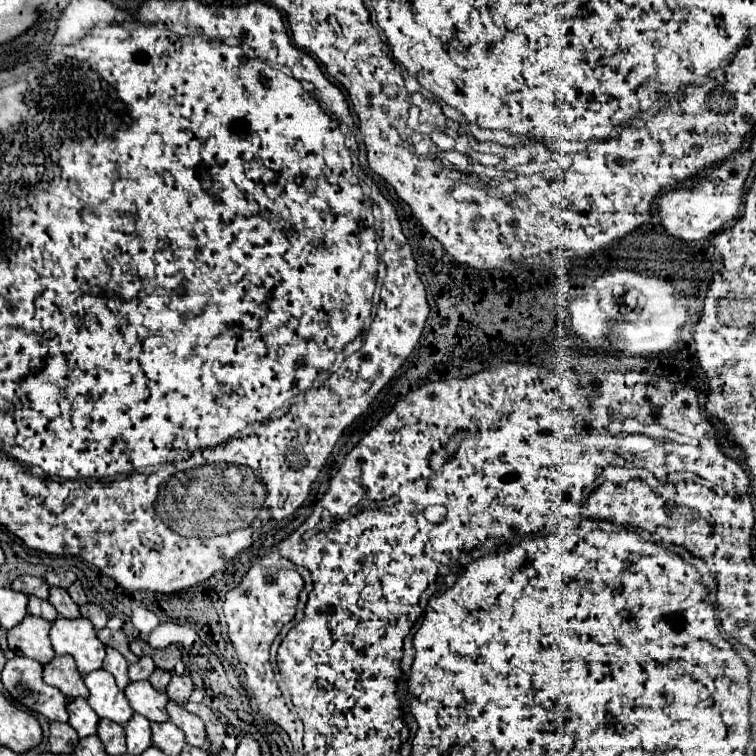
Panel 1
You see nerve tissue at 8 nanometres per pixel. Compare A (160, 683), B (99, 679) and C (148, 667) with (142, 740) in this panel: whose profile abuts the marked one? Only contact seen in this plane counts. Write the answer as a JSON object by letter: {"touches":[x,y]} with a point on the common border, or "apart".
{"A":"apart","B":{"touches":[130,718]},"C":"apart"}

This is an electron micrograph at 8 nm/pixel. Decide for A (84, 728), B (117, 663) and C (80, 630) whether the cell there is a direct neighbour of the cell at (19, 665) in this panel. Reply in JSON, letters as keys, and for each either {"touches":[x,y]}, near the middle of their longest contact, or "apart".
{"A":{"touches":[67,711]},"B":"apart","C":"apart"}

